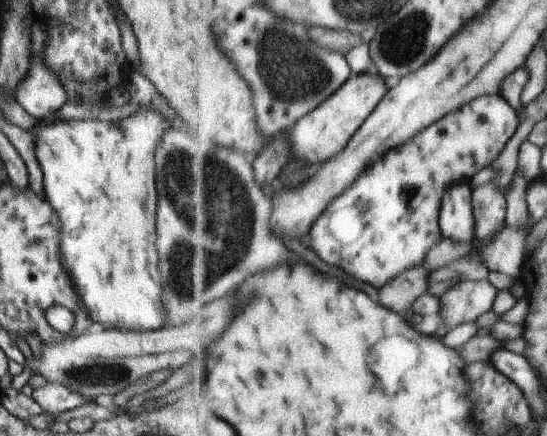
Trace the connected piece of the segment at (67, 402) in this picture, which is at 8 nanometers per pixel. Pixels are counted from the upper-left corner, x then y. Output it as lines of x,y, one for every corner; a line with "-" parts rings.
44,384
32,390
31,399
48,414
58,414
59,412
68,412
76,406
88,404
94,399
84,398
78,392
70,392
62,384

